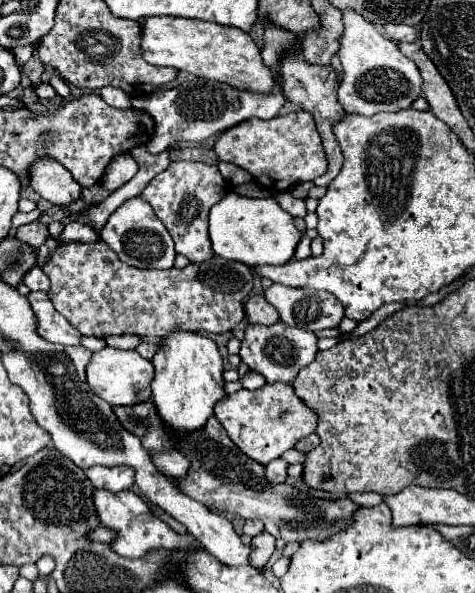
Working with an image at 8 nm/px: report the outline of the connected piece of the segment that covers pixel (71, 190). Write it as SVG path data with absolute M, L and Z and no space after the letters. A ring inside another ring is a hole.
M41 156L29 166L29 184L41 198L65 206L81 196L81 186L55 158Z

